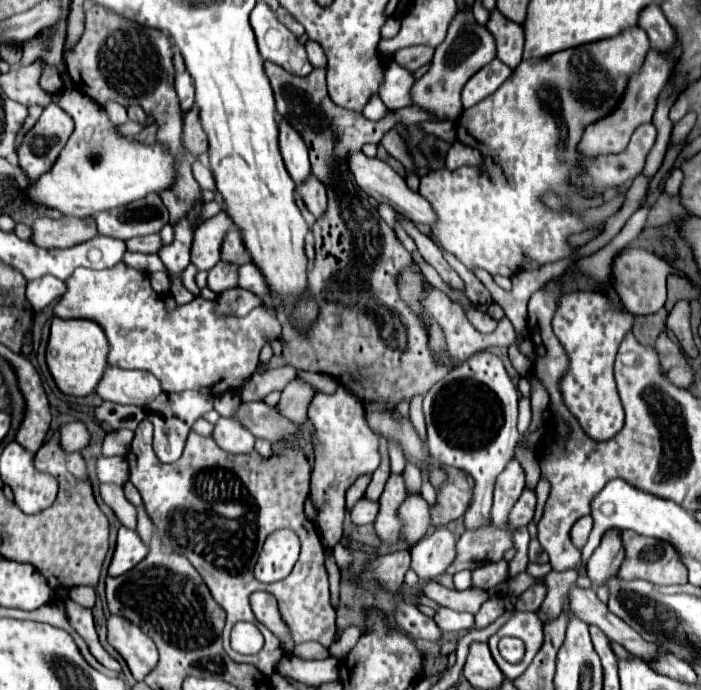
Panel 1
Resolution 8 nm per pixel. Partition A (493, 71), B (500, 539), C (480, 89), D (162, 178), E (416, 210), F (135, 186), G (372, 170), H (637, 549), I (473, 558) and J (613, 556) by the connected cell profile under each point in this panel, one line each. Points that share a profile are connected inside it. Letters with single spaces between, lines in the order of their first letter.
A C
B I
D F
E G
H
J

